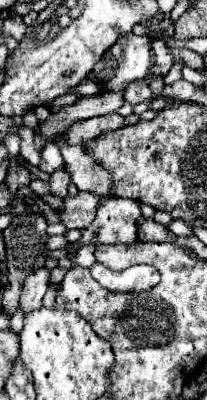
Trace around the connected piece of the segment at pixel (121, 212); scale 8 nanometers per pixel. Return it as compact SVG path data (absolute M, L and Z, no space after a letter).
M103 198L93 224L81 232L75 244L67 244L65 250L79 250L91 242L137 242L139 216L141 210L135 200Z

